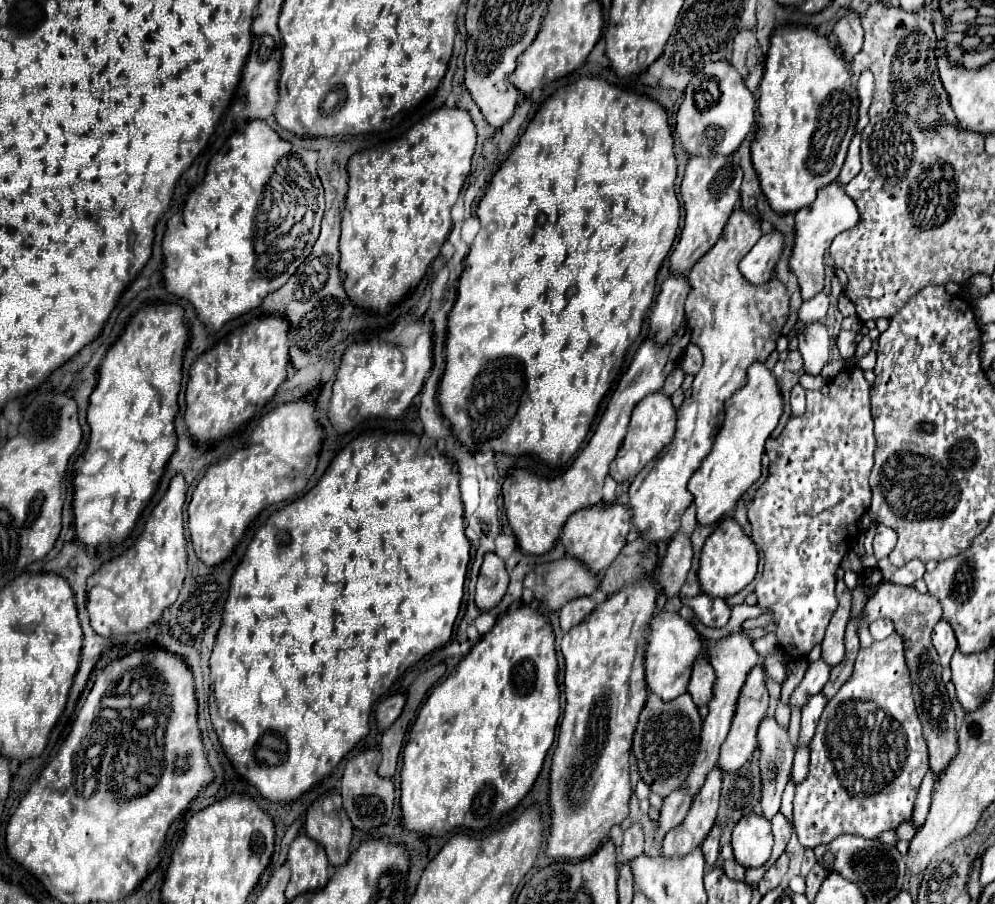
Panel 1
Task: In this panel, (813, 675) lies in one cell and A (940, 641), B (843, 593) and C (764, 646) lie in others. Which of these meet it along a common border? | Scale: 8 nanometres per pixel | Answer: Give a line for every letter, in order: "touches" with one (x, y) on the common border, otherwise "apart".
A: apart
B: touches (826, 663)
C: apart

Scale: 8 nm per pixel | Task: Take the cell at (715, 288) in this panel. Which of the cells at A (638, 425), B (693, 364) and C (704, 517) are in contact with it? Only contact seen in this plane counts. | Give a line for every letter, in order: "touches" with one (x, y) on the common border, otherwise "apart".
A: touches (672, 438)
B: touches (702, 355)
C: touches (719, 429)

